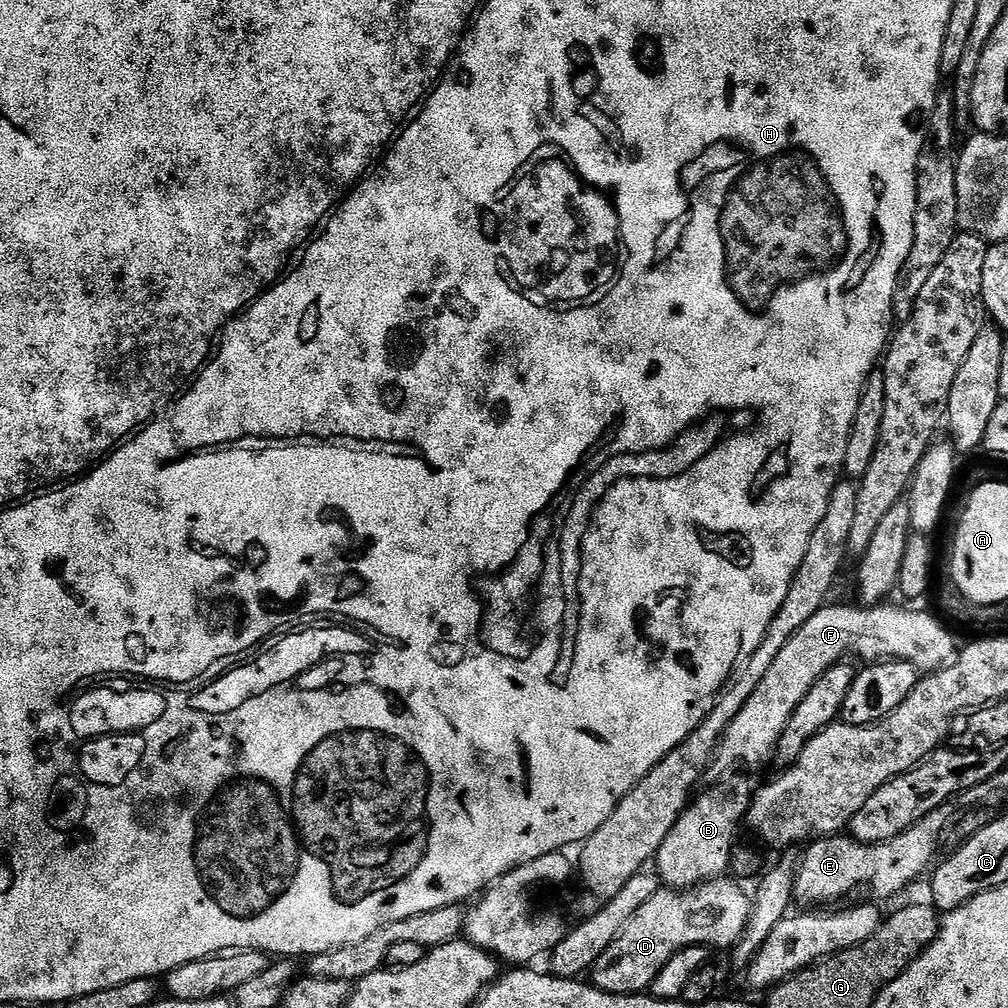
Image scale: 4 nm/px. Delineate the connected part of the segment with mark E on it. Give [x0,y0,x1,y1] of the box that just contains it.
[795,806,952,904]

